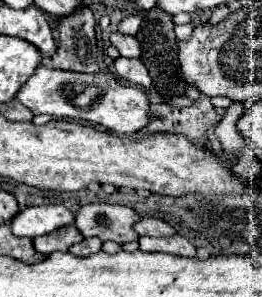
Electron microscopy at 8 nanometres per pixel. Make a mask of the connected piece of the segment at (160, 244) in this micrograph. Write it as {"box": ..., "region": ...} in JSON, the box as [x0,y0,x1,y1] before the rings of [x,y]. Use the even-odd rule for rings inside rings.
{"box":[139,234,195,258],"region":[[[175,234],[169,238],[151,238],[151,236],[141,236],[139,238],[139,250],[141,252],[165,252],[165,254],[177,254],[177,256],[187,256],[187,258],[195,258],[195,246]]]}

